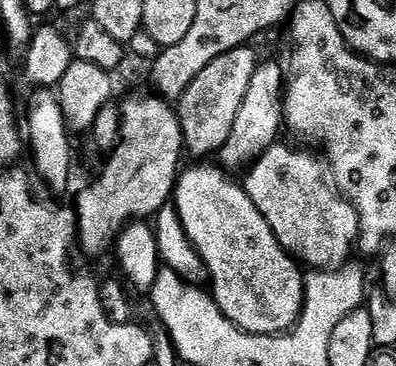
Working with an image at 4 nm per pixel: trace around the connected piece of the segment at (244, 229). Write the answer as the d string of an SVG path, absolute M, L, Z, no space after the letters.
M192 164L196 165L179 174L174 202L190 243L204 261L213 300L233 324L248 333L289 332L304 306L306 277L300 274L297 258L278 243L243 184L235 185L215 164Z

